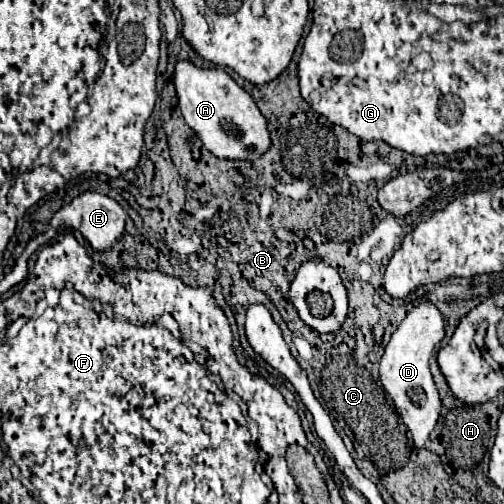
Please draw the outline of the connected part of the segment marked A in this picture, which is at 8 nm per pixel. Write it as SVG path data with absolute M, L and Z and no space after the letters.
M177 62L173 78L179 108L185 122L197 132L203 146L217 158L225 160L257 160L271 148L271 132L265 116L253 98L239 88L223 70L201 70L191 62Z

